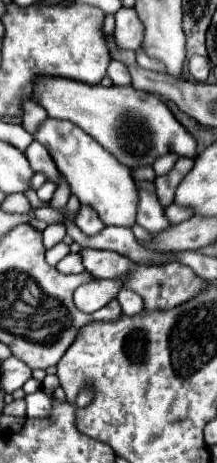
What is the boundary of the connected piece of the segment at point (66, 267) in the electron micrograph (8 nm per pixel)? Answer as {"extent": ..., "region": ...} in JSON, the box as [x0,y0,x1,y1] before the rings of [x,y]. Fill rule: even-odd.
{"extent":[56,253,84,273],"region":[[[68,253],[58,265],[56,265],[58,271],[62,273],[84,273],[84,265],[80,261],[80,253]]]}

